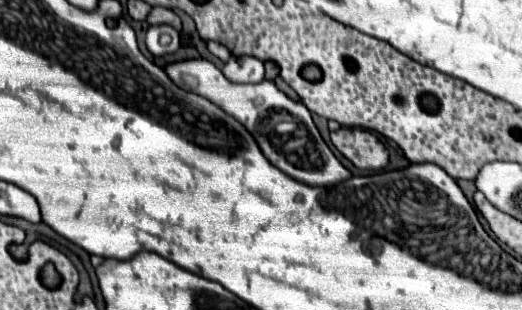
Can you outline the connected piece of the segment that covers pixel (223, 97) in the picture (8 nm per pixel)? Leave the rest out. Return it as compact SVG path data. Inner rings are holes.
M192 58L192 60L178 60L164 66L168 78L184 88L186 92L194 92L198 96L204 96L206 100L218 104L220 110L236 118L244 124L244 128L254 136L264 156L282 172L292 176L298 182L304 182L308 186L334 186L344 182L352 176L352 172L334 156L332 148L324 142L318 126L312 120L312 112L300 104L288 98L274 80L262 80L258 84L236 84L230 82L210 60L204 58ZM282 116L290 116L290 122L294 124L294 132L280 134L278 124L282 122Z

